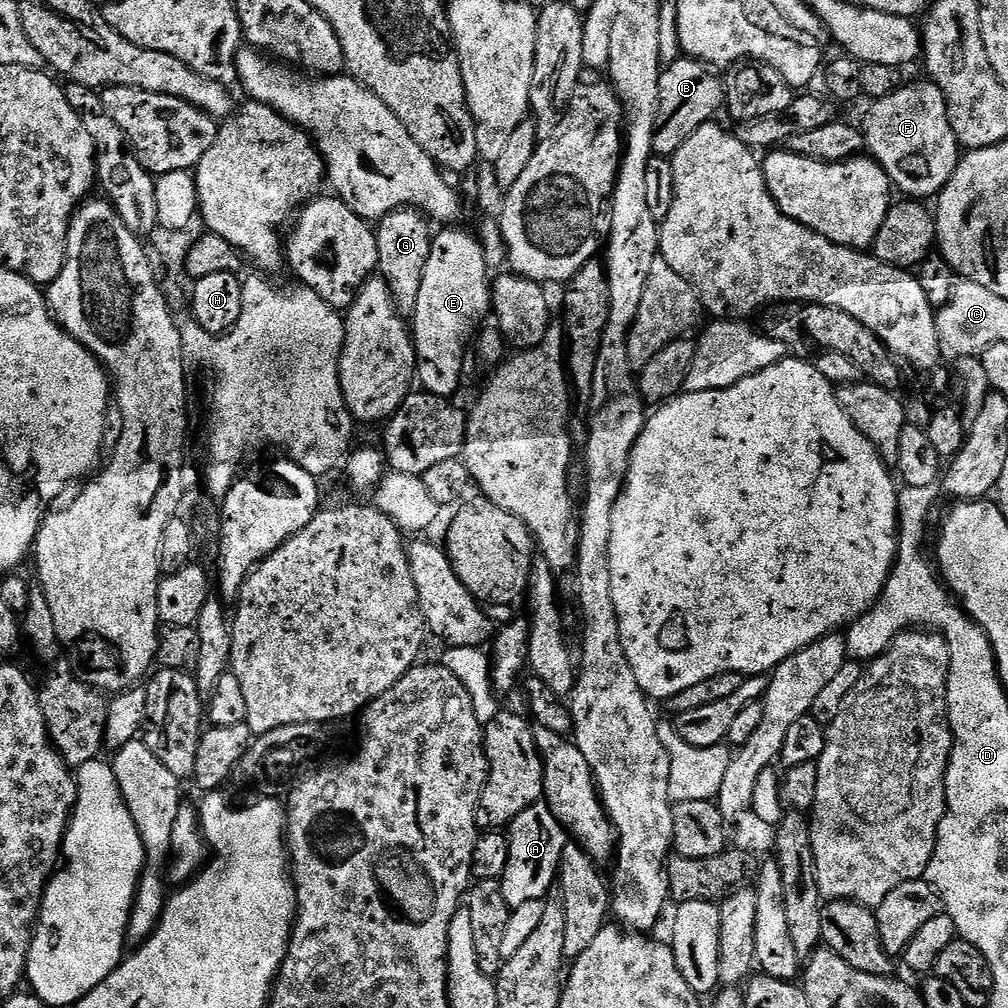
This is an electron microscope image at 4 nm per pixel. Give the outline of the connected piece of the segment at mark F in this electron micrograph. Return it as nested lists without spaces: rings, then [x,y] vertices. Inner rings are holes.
[[[931,82],[923,83],[909,83],[907,86],[901,86],[894,94],[875,101],[871,105],[872,113],[868,116],[868,128],[866,127],[866,148],[871,159],[881,164],[893,185],[899,191],[901,188],[903,195],[908,198],[928,198],[924,196],[935,197],[939,194],[950,182],[954,170],[960,165],[962,155],[960,143],[950,126],[948,107],[940,87]]]

